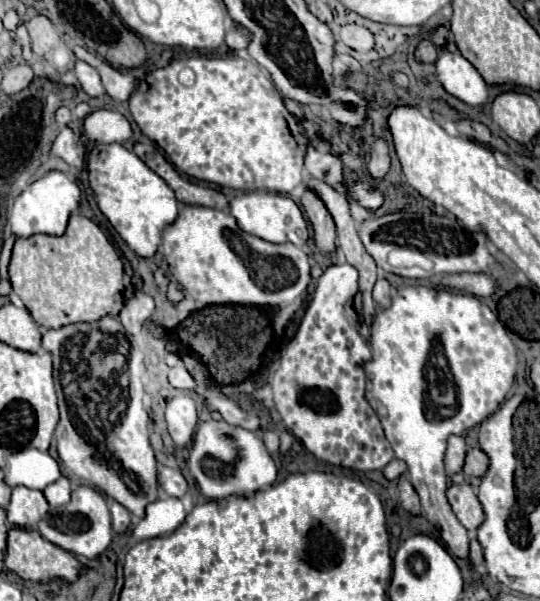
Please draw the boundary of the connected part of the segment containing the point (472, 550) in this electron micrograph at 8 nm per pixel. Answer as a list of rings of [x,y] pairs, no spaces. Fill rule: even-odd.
[[[473,539],[471,545],[469,545],[469,563],[473,567],[477,567],[477,565],[483,563],[483,553],[481,553],[481,545],[479,545],[477,539]]]

